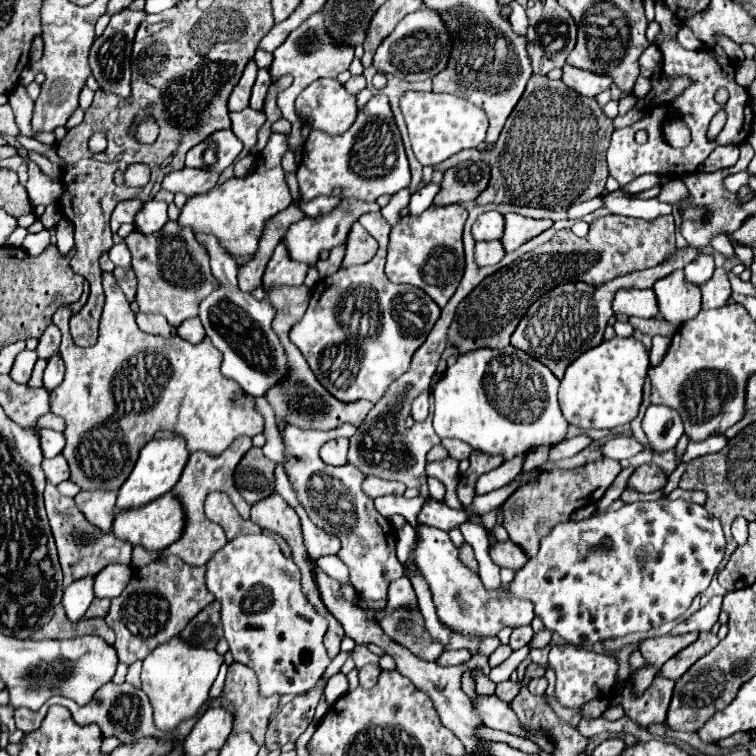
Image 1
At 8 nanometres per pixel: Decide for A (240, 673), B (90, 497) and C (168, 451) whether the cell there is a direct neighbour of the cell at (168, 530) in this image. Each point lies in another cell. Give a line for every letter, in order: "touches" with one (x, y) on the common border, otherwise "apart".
A: apart
B: touches (112, 522)
C: touches (142, 506)

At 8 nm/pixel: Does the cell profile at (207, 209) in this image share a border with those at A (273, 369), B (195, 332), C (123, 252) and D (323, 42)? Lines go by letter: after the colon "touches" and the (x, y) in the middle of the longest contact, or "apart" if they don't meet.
A: touches (219, 244)
B: apart
C: apart
D: touches (287, 142)

